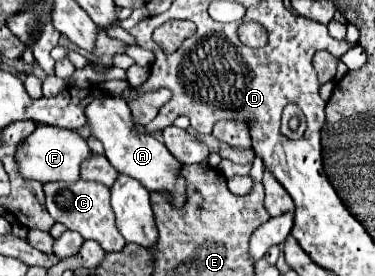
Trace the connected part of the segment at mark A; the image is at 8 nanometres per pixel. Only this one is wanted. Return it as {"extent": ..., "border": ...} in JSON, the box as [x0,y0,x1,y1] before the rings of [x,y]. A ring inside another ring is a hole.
{"extent":[85,97,185,207],"border":[[[121,97],[93,99],[85,107],[85,117],[91,129],[91,135],[103,143],[105,157],[119,173],[141,181],[149,191],[169,191],[177,207],[185,203],[185,183],[183,179],[179,179],[179,169],[183,165],[169,153],[169,149],[161,141],[157,141],[153,135],[135,127],[125,99]]]}

